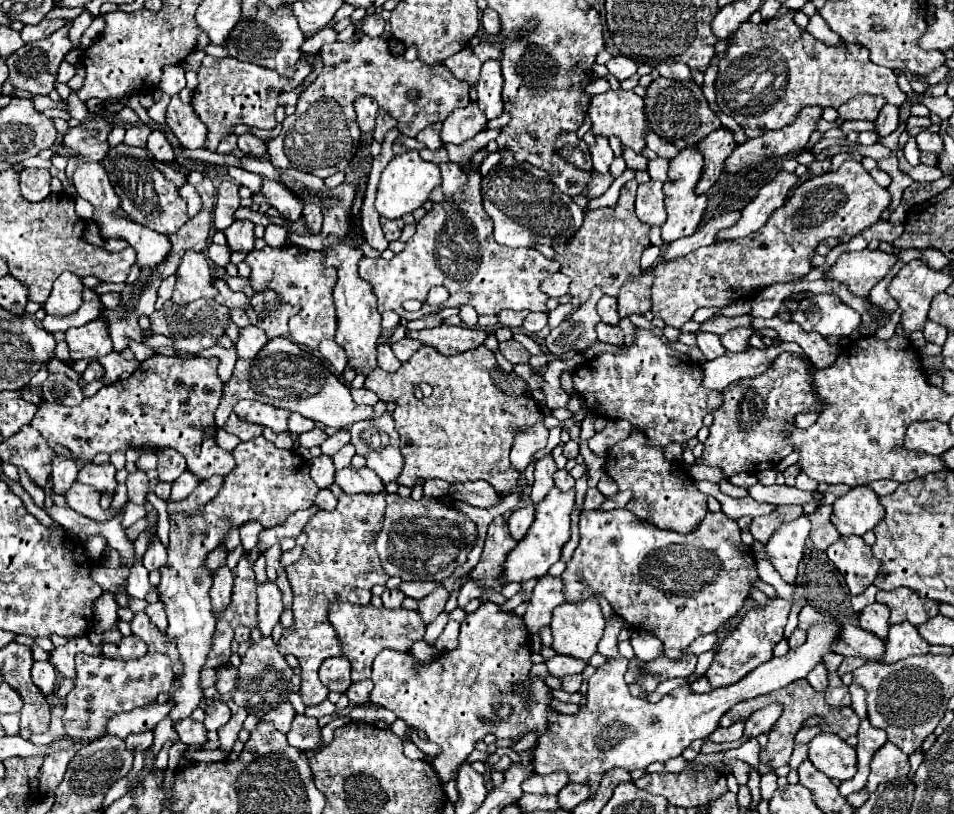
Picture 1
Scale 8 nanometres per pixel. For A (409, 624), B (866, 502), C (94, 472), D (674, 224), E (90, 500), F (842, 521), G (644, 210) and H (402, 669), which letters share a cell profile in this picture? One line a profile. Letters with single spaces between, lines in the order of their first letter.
A
B F
C
D
E
G
H

